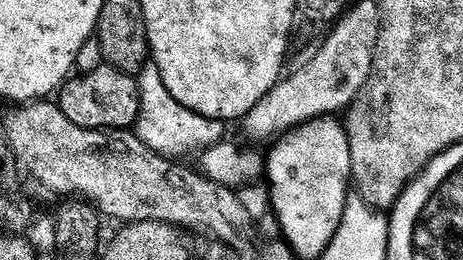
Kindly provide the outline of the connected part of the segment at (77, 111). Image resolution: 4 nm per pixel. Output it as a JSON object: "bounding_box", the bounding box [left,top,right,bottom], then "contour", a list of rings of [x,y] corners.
{"bounding_box":[56,66,140,130],"contour":[[[103,66],[93,68],[91,72],[83,72],[67,79],[56,96],[56,103],[62,113],[76,126],[81,128],[101,128],[103,130],[126,130],[135,123],[138,116],[140,101],[138,101],[138,84],[129,72],[122,72],[118,68]]]}

